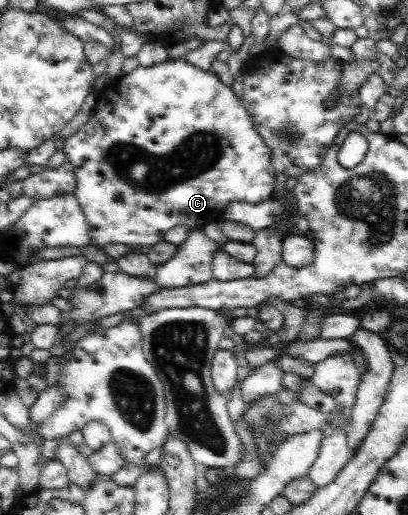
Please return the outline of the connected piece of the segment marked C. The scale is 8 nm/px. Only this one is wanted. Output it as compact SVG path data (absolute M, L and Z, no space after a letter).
M173 58L157 63L153 67L137 66L136 69L118 77L107 84L101 91L97 92L96 109L91 113L87 121L83 123L77 131L69 137L61 140L65 162L73 166L73 175L76 179L76 185L72 194L81 207L83 216L88 224L88 235L90 245L99 250L115 244L123 244L129 247L153 246L163 240L164 234L178 225L185 225L191 229L187 240L177 246L176 253L166 262L159 266L152 267L153 282L157 289L182 288L193 284L202 284L213 279L213 259L217 255L218 245L209 237L204 235L204 228L212 221L221 219L223 209L232 203L232 201L245 201L246 203L262 203L272 199L273 188L276 181L276 173L271 164L269 148L263 144L261 137L257 136L253 122L249 119L247 110L243 108L243 102L235 98L231 87L225 86L213 69L207 71L191 65L184 58Z

